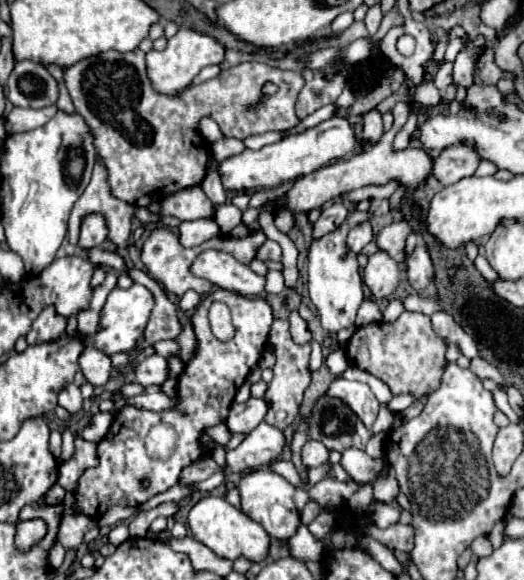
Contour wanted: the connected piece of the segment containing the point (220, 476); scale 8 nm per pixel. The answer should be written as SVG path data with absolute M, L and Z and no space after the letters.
M218 470L217 472L213 473L207 480L192 483L190 484L190 486L195 491L201 490L210 492L224 483L225 483L225 474L223 473L223 471Z

